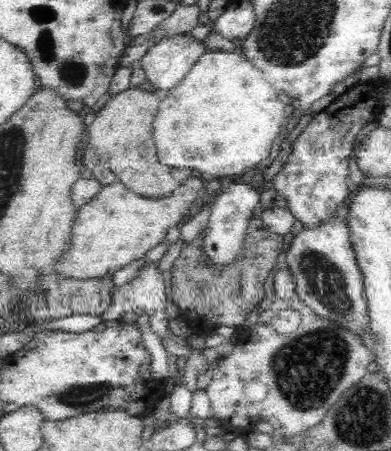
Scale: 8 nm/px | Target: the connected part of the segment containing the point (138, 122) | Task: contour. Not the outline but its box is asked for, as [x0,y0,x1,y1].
[88,88,191,197]

